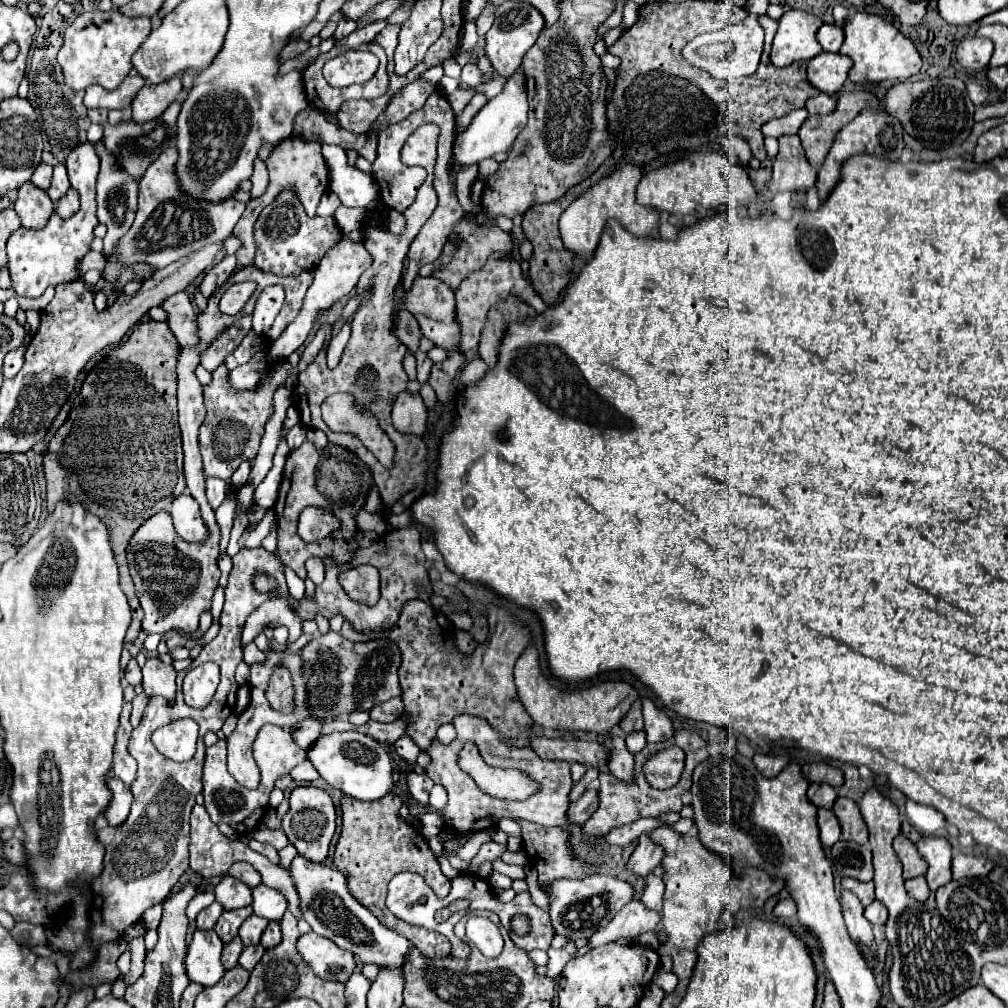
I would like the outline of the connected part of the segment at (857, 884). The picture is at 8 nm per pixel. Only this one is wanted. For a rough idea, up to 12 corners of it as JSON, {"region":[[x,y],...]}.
{"region":[[843,877],[843,889],[853,891],[865,907],[875,901],[873,883]]}

